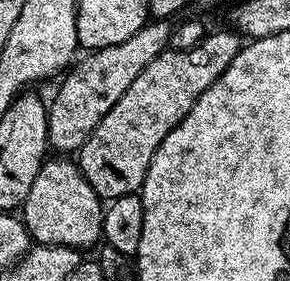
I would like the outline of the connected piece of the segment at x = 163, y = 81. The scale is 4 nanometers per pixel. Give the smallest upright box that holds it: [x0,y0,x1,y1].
[78,30,241,201]

